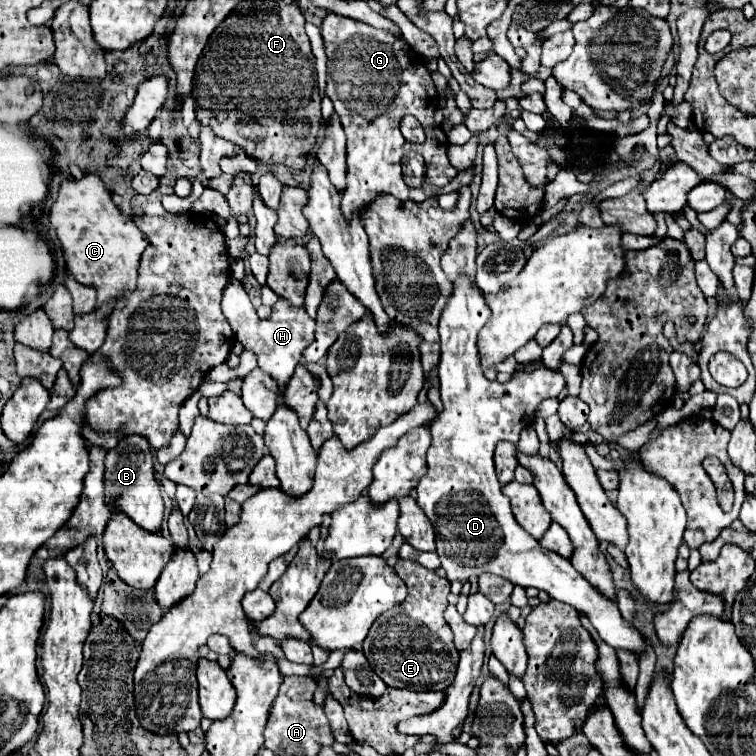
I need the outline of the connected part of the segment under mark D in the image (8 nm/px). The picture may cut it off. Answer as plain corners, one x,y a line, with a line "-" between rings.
460,273
458,279
454,281
452,293
444,305
444,311
440,315
440,395
444,409
442,413
432,421
430,431
432,431
432,445
428,449
428,473
420,479
416,493
418,493
418,505
424,509
428,519
434,525
436,531
436,551
442,561
442,567
446,569
448,581
468,581
472,575
480,575
484,571
500,575
508,579
512,585
520,587
536,587
544,589
552,599
564,601
572,607
576,607
580,613
588,613
588,619
592,619
592,625
600,633
600,637
612,645
614,649
628,649
634,653
644,651
644,641
638,629
630,627
620,611
618,605
608,601
606,597
600,597
588,581
572,567
572,563
544,547
534,537
528,537
520,525
516,525
516,519
512,517
510,511
510,501
508,497
502,495
502,485
496,477
494,469
494,447
500,439
510,439
518,441
518,435
524,427
528,427
528,417
530,423
534,421
536,409
542,403
542,399
556,397
566,381
560,371
560,367
550,369
544,363
534,365
534,371
514,371
512,379
508,383
490,383
482,373
480,373
480,359
476,353
476,337
478,331
486,325
490,319
490,309
484,299
484,291
466,275

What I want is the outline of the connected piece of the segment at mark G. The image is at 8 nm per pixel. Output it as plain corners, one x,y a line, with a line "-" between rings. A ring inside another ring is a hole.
328,13
322,21
322,39
328,61
336,61
336,49
344,49
344,41
356,41
356,65
354,63
328,63
328,85
326,95
334,103
346,139
348,139
348,157
346,157
346,189
342,191
342,213
352,217
358,213
372,197
378,193
392,193
398,199
424,201
434,197
458,171
450,165
446,157
448,139
446,133
434,123
432,115
438,107
438,93
432,83
430,71
426,69
420,55
412,47
390,31
374,29
372,25
-
404,115
414,115
424,131
426,143
412,145
400,133
400,119
-
406,149
420,151
428,159
426,183
420,189
410,189
402,181
400,165

